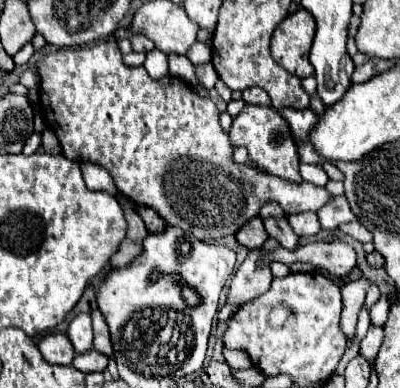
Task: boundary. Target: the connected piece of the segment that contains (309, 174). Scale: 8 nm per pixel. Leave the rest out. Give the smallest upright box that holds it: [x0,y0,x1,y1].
[300,163,328,187]

